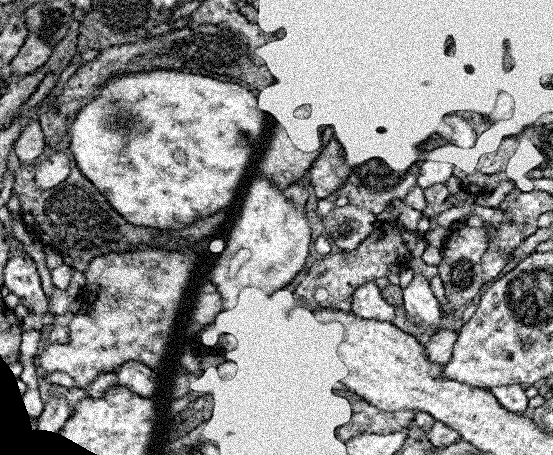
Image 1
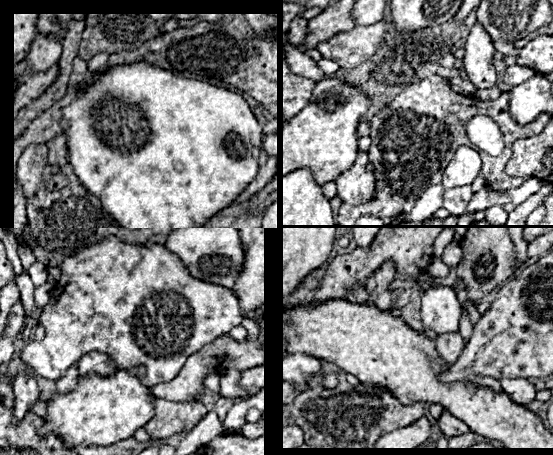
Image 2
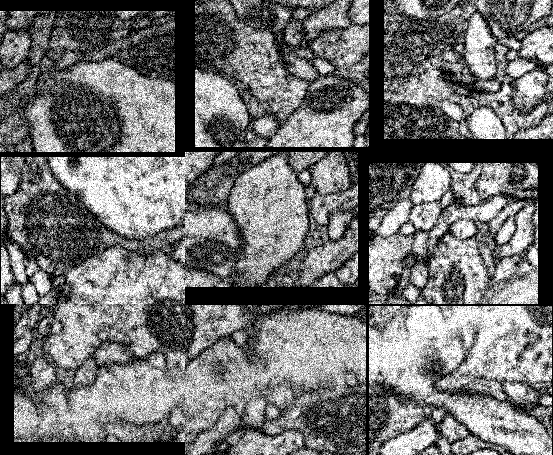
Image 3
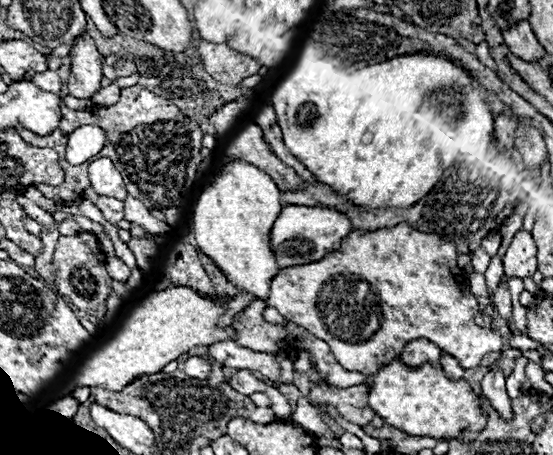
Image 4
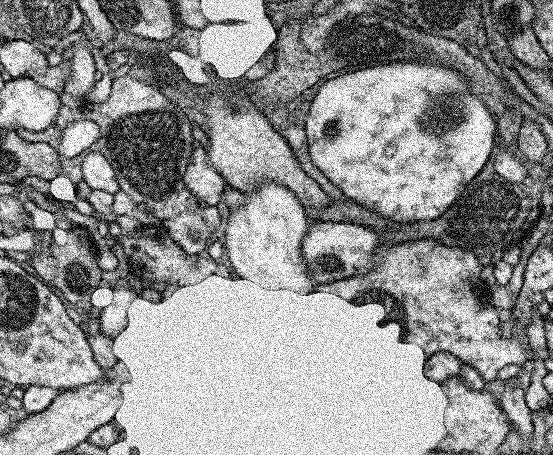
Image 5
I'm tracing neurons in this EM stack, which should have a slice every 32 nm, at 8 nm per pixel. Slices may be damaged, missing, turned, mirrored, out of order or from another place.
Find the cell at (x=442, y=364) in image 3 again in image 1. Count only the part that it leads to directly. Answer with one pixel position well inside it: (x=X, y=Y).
(x=439, y=349)

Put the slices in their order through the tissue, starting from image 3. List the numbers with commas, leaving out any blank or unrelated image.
3, 2, 4, 5, 1

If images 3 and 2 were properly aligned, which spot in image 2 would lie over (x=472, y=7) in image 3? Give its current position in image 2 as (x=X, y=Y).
(x=472, y=14)

